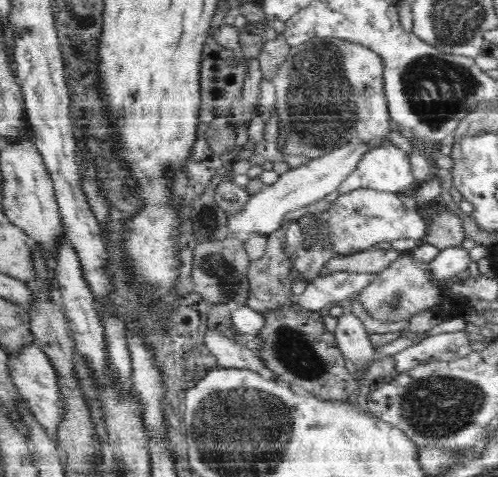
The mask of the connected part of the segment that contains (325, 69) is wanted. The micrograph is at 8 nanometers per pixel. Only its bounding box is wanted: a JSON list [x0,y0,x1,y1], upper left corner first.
[272,38,390,157]

